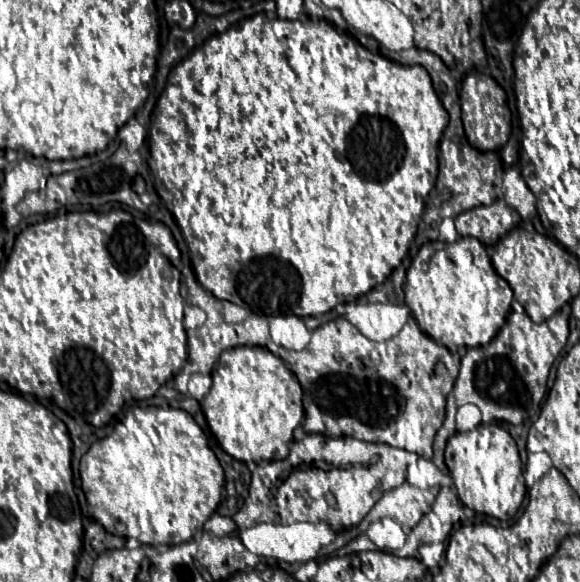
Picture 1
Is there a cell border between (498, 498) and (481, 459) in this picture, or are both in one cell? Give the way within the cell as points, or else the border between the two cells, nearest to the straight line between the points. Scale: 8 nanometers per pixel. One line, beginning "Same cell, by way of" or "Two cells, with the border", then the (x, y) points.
Same cell, by way of (488, 477)

